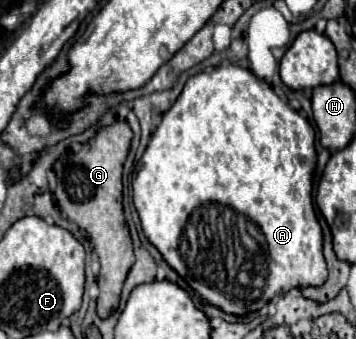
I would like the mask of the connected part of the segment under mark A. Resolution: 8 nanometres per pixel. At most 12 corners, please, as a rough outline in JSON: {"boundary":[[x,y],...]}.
{"boundary":[[189,77],[133,179],[151,245],[249,315],[327,281],[315,131]]}

